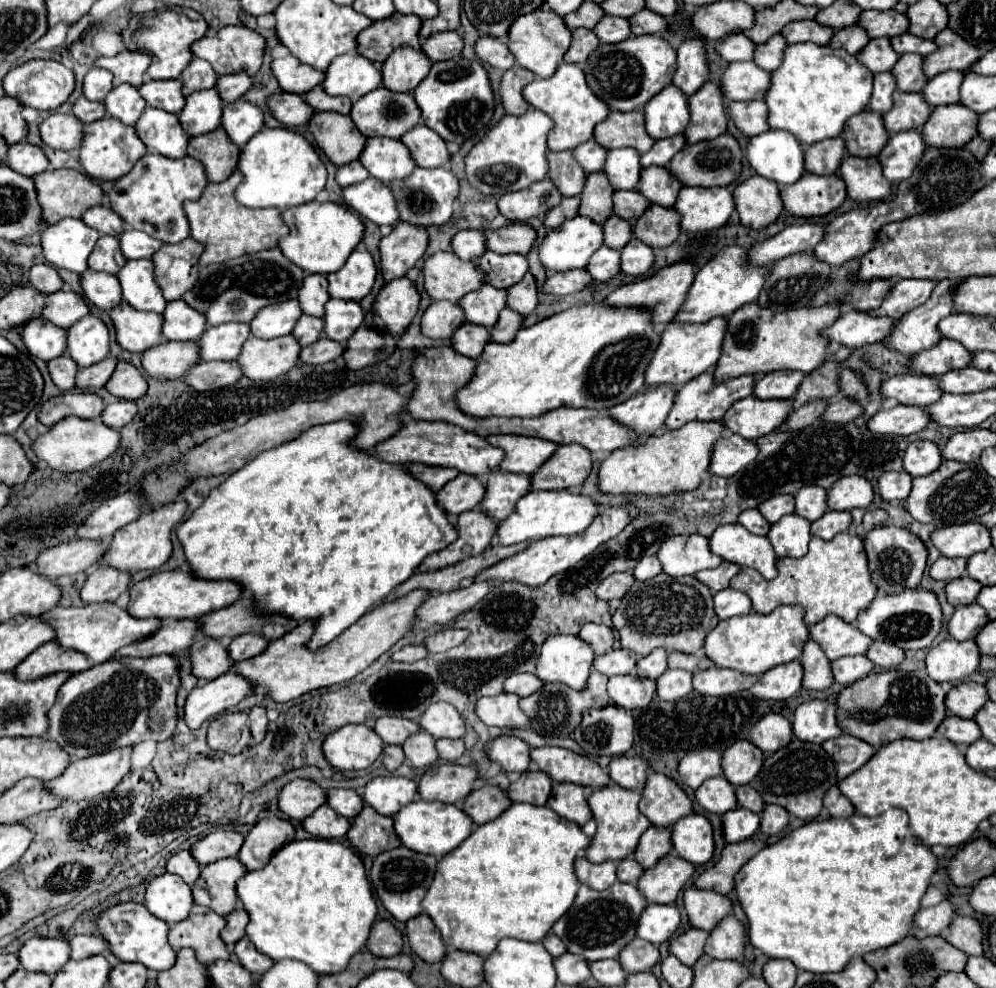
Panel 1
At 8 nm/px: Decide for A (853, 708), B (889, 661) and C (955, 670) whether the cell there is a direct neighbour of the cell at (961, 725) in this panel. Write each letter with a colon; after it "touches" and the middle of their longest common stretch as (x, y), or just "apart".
A: touches (940, 724)
B: apart
C: apart

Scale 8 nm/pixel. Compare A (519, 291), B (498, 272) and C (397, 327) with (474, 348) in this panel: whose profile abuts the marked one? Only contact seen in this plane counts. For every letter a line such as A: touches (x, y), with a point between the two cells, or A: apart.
A: apart
B: apart
C: apart

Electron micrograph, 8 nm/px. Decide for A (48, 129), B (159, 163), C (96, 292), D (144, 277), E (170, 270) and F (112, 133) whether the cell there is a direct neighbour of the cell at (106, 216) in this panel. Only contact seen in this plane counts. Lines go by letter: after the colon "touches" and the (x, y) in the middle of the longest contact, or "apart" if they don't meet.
A: apart
B: touches (117, 213)
C: apart
D: apart
E: apart
F: apart

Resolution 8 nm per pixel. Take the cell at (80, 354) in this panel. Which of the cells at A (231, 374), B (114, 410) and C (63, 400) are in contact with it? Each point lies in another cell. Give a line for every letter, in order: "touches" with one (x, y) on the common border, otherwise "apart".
A: apart
B: apart
C: apart

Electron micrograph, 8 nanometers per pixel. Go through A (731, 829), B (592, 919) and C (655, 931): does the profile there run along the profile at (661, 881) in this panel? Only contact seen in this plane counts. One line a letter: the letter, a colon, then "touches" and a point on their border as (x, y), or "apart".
A: apart
B: touches (642, 894)
C: touches (661, 903)

